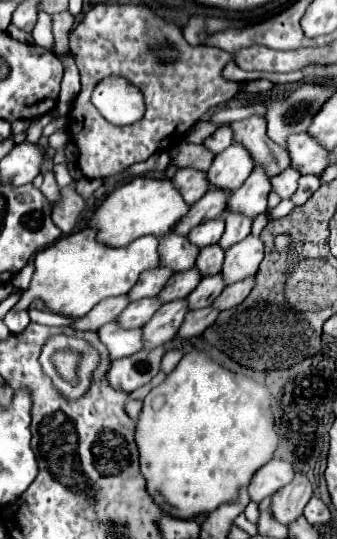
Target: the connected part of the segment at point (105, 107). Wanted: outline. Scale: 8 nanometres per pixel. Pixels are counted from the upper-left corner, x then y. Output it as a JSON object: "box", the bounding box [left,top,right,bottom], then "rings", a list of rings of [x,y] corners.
{"box":[92,75,144,125],"rings":[[[108,75],[92,91],[92,105],[112,125],[132,125],[144,117],[144,97],[122,77]]]}

